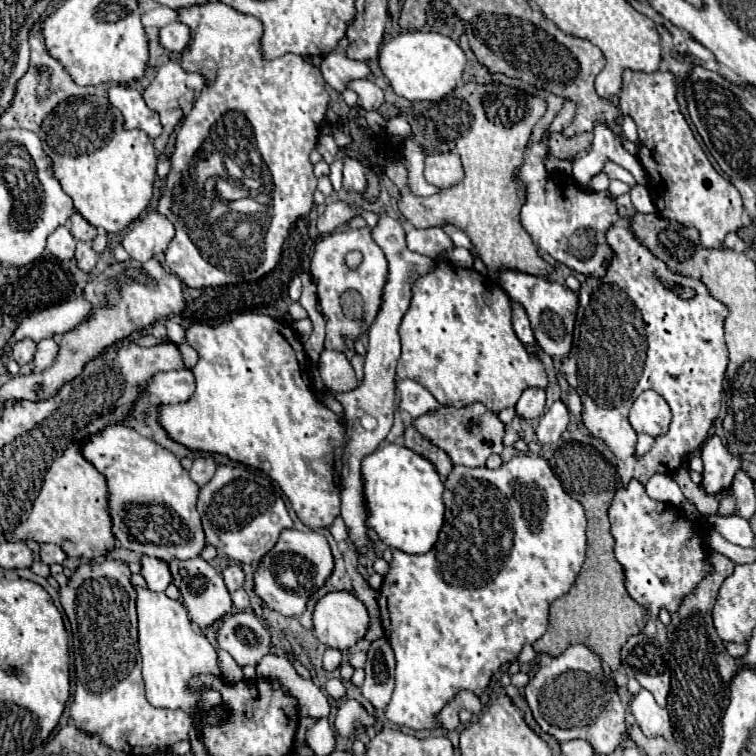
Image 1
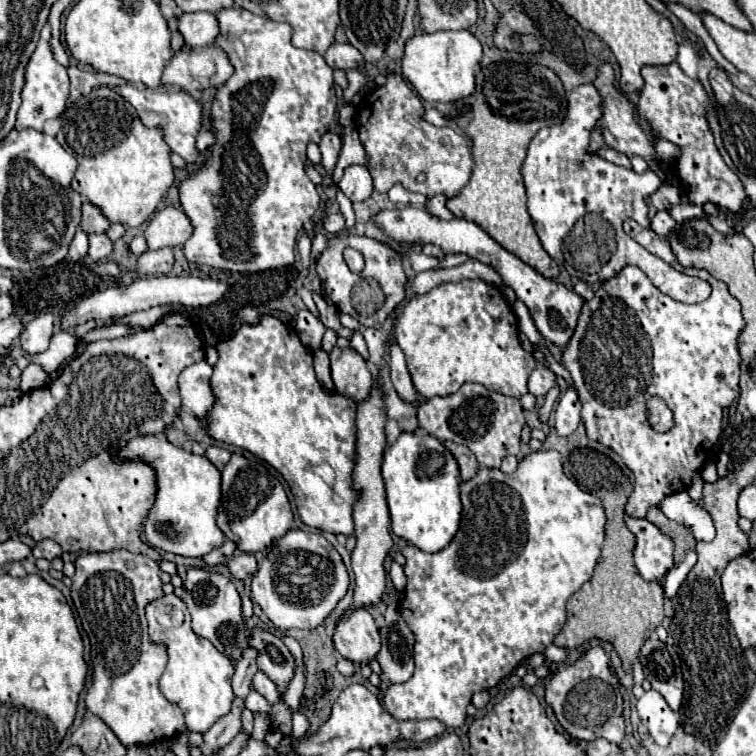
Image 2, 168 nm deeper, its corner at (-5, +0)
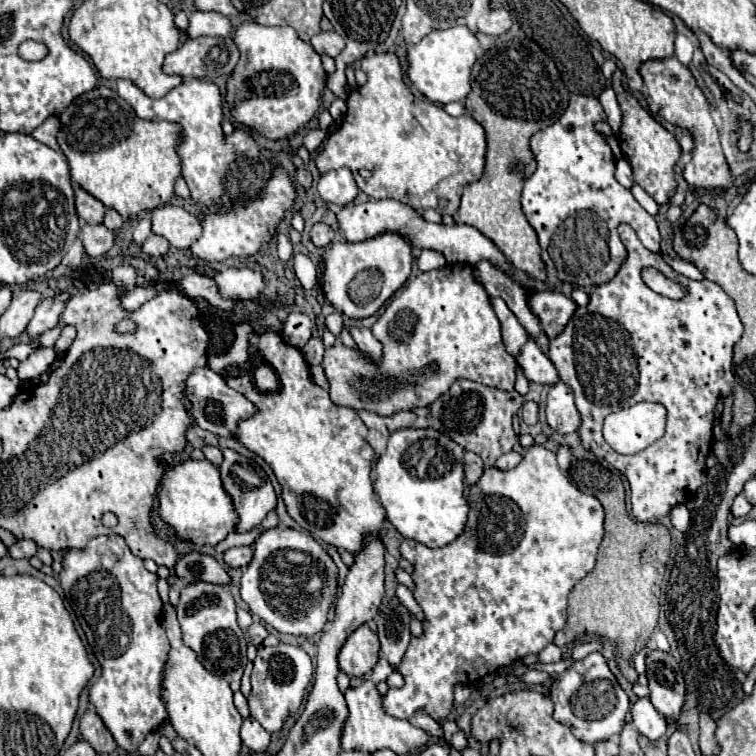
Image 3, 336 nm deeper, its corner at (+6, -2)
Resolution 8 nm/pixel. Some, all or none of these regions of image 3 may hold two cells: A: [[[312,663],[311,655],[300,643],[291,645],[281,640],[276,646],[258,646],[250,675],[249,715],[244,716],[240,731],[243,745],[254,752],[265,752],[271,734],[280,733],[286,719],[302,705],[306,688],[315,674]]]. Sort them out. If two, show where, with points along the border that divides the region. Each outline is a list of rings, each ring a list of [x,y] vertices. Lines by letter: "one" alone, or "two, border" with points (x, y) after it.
A: two, border (249, 715), (253, 716), (271, 733)

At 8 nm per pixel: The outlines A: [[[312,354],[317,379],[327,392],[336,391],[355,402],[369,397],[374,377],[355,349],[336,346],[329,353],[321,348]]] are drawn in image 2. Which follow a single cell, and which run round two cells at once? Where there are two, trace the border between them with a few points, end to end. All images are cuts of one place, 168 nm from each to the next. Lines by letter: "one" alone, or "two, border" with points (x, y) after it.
A: two, border (328, 353), (329, 373), (334, 390)

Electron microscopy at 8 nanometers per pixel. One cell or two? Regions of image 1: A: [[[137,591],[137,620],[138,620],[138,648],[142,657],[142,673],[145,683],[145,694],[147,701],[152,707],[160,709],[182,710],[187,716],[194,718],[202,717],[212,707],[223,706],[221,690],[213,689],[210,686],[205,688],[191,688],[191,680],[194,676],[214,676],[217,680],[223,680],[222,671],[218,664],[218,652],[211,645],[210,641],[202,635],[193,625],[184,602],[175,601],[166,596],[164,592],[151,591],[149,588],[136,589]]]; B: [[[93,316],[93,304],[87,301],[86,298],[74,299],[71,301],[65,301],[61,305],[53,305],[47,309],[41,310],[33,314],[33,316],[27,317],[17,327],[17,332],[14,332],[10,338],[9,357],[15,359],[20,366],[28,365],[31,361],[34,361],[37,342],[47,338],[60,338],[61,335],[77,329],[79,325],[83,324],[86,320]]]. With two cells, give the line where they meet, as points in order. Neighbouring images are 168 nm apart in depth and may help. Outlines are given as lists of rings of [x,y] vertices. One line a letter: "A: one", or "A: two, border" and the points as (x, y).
A: one
B: two, border (37, 341), (31, 337), (22, 337), (10, 347)

